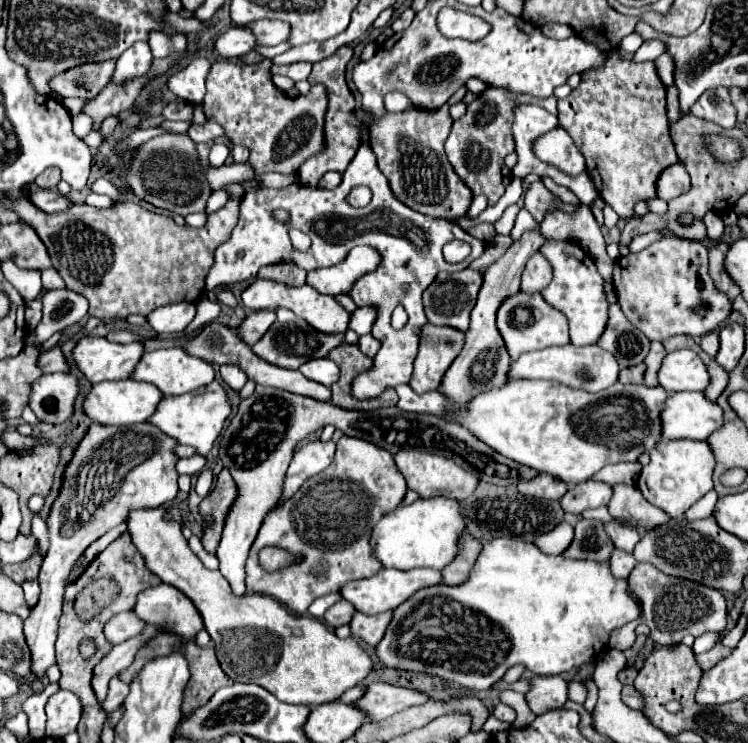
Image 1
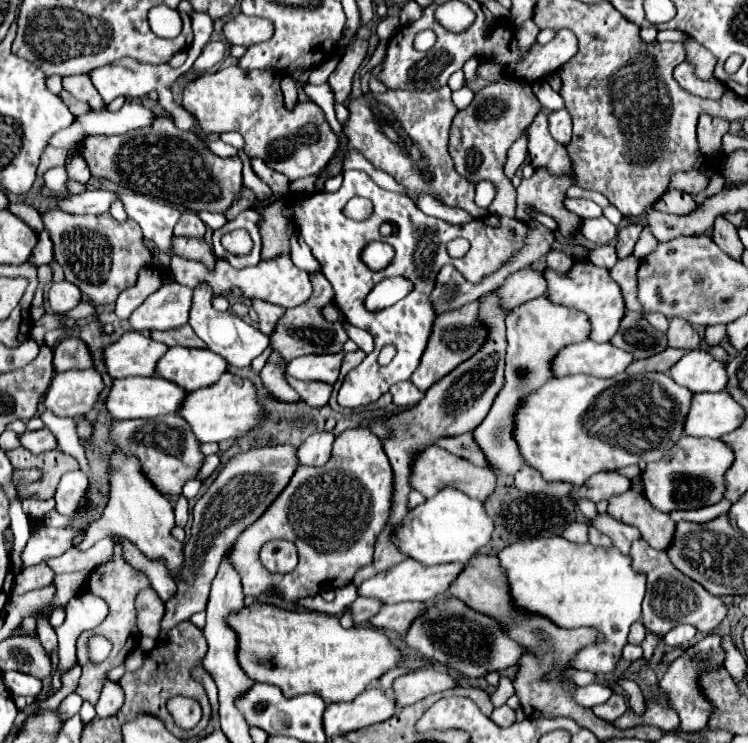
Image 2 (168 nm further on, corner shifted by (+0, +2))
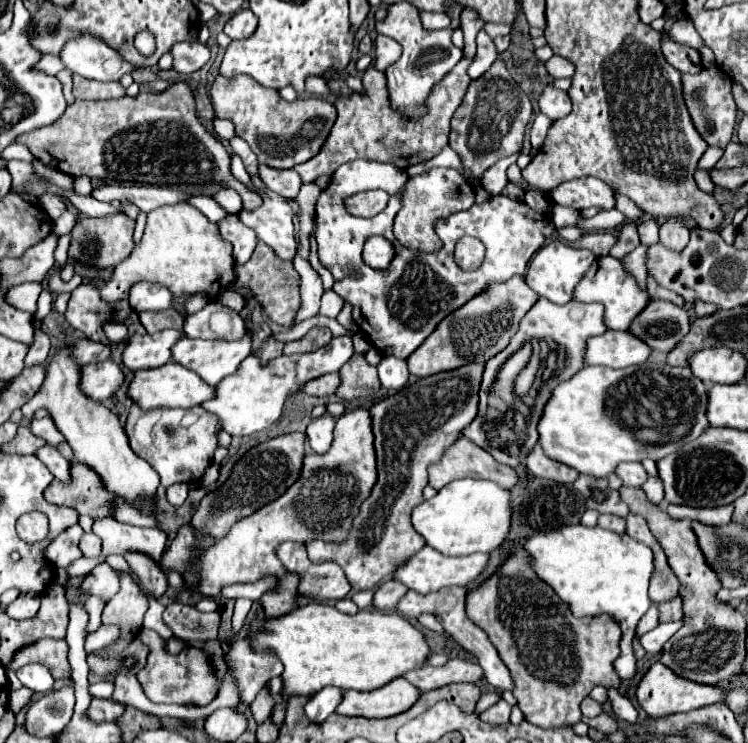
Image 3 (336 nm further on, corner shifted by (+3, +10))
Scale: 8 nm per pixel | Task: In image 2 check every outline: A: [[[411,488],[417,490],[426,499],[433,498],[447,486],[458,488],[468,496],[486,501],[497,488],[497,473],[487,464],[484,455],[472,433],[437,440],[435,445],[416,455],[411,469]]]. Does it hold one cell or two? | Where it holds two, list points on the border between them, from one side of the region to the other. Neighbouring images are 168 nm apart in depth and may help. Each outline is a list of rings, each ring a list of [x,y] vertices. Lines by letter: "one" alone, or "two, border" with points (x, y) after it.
A: two, border (435, 445), (446, 448), (456, 455), (465, 457), (475, 464), (481, 464), (490, 469)

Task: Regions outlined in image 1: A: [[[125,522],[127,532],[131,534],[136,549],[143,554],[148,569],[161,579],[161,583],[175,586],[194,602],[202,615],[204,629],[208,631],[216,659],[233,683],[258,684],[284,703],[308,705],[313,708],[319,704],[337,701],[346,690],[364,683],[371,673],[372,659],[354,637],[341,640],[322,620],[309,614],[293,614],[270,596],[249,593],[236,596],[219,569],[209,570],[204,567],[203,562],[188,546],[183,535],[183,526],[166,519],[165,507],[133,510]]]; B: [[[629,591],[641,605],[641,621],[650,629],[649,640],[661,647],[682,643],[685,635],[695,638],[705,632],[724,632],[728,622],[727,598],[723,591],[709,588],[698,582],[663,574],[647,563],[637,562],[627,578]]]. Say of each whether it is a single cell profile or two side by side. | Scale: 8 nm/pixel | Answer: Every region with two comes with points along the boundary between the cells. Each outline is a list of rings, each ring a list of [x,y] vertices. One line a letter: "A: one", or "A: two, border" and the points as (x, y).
A: one
B: one

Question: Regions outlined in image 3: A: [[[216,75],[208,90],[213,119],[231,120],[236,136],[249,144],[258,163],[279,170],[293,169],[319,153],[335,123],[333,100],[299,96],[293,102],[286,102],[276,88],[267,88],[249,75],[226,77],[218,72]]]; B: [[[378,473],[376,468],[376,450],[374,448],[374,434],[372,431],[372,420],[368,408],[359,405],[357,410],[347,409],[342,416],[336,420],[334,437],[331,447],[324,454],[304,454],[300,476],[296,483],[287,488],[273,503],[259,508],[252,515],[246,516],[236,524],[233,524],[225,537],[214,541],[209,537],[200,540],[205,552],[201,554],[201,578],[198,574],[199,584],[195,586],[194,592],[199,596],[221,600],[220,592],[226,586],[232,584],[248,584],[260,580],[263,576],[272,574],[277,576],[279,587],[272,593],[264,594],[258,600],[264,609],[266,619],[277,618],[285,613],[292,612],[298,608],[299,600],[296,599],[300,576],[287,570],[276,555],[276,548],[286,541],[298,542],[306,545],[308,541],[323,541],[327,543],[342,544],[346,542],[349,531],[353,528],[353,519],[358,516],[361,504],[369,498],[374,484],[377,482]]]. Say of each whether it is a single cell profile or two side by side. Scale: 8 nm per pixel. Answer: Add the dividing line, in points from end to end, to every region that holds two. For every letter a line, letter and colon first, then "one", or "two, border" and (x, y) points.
A: one
B: one

